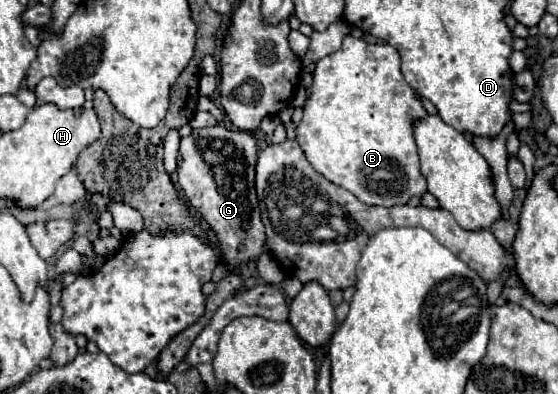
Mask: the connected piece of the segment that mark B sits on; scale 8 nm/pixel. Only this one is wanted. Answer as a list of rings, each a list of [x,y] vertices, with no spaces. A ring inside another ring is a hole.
[[[347,35],[339,51],[317,61],[311,91],[303,107],[303,119],[297,125],[297,143],[317,173],[351,191],[359,201],[383,207],[405,205],[411,197],[427,193],[413,137],[413,119],[425,115],[427,111],[417,91],[401,75],[399,53],[391,45],[369,45],[363,39]]]

